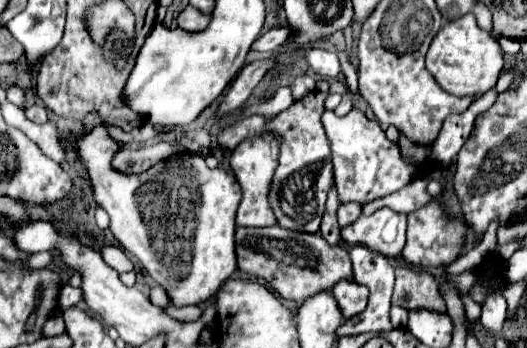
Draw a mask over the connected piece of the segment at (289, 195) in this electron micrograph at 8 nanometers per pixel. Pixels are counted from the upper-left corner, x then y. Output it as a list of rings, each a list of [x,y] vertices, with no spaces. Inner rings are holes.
[[[313,91],[303,101],[293,103],[289,109],[277,113],[275,117],[265,115],[253,115],[249,119],[241,119],[235,123],[221,125],[217,133],[219,147],[235,147],[239,141],[243,141],[249,135],[257,133],[279,133],[283,137],[281,155],[279,155],[279,167],[275,169],[275,177],[269,187],[269,203],[275,213],[277,225],[293,231],[307,231],[317,233],[321,225],[321,217],[325,211],[325,199],[333,185],[333,169],[331,169],[331,153],[327,145],[327,135],[321,125],[321,115],[325,111],[323,107],[325,93]]]

